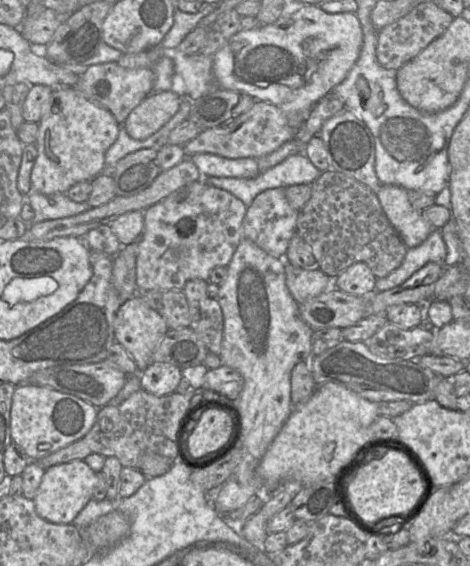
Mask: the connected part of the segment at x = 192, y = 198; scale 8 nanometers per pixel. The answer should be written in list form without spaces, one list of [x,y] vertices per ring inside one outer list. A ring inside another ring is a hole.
[[[203,179],[192,182],[181,189],[171,193],[162,201],[150,206],[144,210],[144,228],[142,235],[138,239],[138,254],[136,257],[136,286],[138,291],[149,290],[182,290],[187,281],[199,278],[205,281],[209,280],[209,275],[212,269],[218,266],[227,266],[238,247],[240,241],[243,239],[243,220],[246,214],[247,207],[243,202],[236,198],[230,192],[216,188]]]

